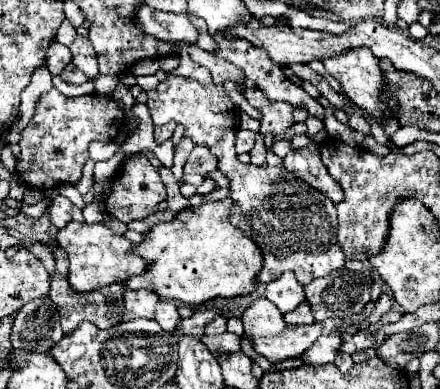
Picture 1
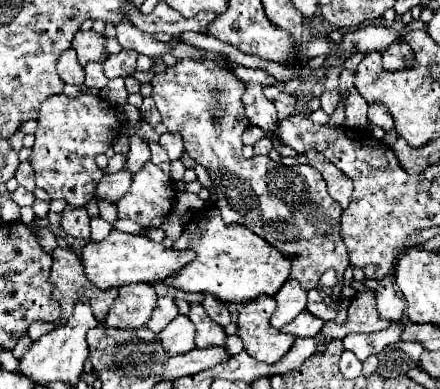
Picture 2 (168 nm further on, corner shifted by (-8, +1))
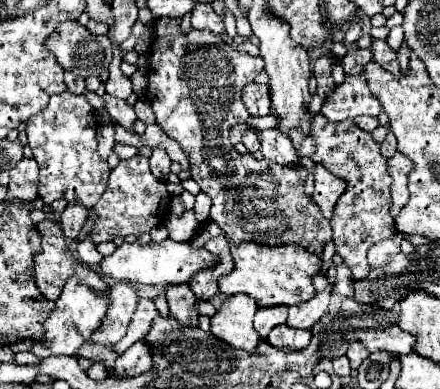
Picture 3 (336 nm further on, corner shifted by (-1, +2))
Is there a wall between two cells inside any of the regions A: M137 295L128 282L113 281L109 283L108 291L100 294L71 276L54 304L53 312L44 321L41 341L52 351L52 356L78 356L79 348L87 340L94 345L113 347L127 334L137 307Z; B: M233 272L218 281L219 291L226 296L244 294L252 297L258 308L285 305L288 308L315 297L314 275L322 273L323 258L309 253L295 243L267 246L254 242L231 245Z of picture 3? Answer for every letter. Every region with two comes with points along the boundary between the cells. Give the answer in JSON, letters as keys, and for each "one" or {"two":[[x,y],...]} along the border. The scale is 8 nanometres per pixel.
{"A":{"two":[[108,290],[110,297],[109,306],[100,324],[90,335],[90,339]]},"B":"one"}

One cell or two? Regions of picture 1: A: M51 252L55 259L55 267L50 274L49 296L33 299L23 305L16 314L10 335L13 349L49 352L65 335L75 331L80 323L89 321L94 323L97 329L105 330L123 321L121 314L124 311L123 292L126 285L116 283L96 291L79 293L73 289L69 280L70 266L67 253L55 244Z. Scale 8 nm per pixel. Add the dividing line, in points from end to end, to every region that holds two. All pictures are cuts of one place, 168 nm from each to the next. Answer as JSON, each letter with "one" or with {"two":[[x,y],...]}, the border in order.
{"A":{"two":[[48,297],[59,315],[60,325],[65,334]]}}

